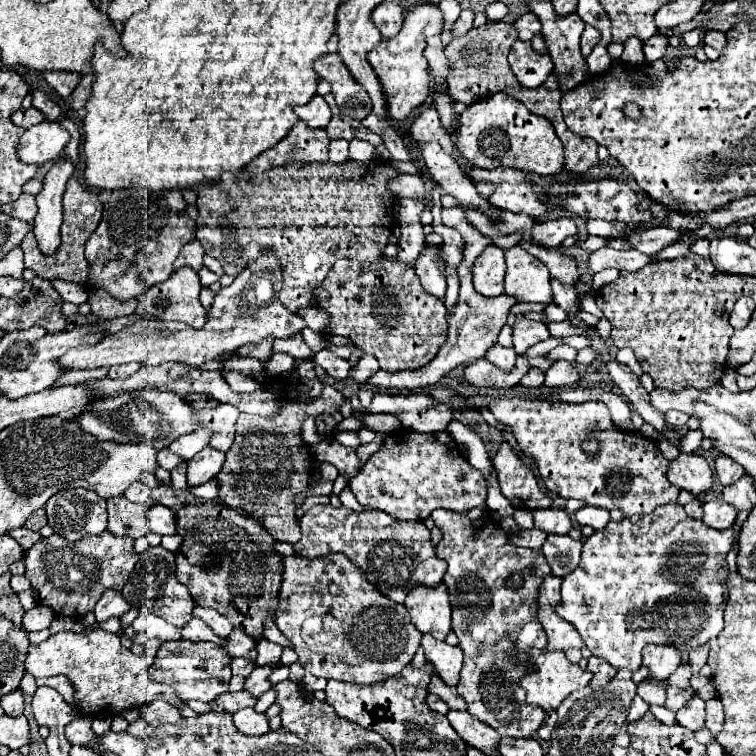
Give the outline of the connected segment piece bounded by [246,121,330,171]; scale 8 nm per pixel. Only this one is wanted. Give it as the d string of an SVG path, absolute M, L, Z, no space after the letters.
M298 121L276 147L256 157L256 161L252 161L246 169L252 171L254 167L258 167L266 171L294 161L324 163L328 161L328 143L330 143L330 137L326 129L314 129L314 127L308 127L304 121Z

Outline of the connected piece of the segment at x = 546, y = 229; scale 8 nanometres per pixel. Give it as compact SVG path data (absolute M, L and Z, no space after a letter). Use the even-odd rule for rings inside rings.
M572 217L548 219L536 223L536 229L532 229L532 233L536 233L536 241L540 241L540 245L562 245L568 235L576 233L576 221Z

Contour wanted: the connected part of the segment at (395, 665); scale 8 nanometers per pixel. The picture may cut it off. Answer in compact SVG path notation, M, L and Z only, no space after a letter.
M344 553L316 559L292 555L282 565L276 625L292 643L304 671L324 679L370 685L400 673L412 661L422 633L412 625L406 607L384 597Z

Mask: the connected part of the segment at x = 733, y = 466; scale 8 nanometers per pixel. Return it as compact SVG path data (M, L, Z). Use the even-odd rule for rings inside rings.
M718 455L716 457L716 475L722 485L732 485L734 481L738 481L744 475L744 467L740 463L732 461L730 457Z

